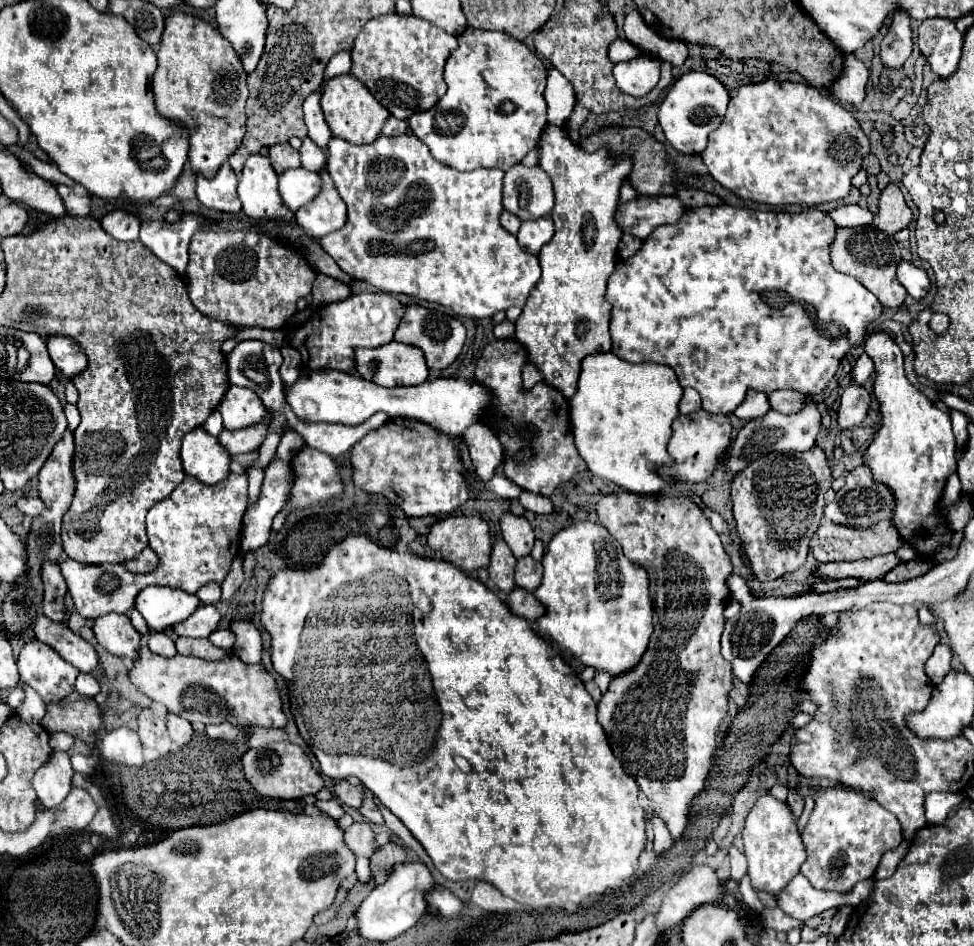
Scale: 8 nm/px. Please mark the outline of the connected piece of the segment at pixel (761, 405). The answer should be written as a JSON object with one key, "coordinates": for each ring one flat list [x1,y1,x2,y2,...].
{"coordinates":[[750,390,750,392,746,394,746,400,744,400,732,414,738,416,738,418,742,418,742,420,752,420,752,418,760,418,760,416,766,414,768,410,770,410,770,406,768,406,766,394]]}

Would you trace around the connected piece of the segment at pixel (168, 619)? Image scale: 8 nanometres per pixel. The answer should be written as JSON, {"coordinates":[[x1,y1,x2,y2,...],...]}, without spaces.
{"coordinates":[[150,586,146,590,142,590,136,596,136,604,134,608,144,616,144,620,148,622,148,626,156,632,164,632,166,628,170,628,172,624,178,624,182,620,186,620,196,608,198,608,198,598,190,596,182,590,170,590,168,586]]}

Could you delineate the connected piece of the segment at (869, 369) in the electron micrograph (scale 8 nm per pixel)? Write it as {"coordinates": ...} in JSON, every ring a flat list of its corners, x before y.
{"coordinates":[[862,352,860,358,858,358,856,364,854,364,854,372,852,372,854,382,856,382,856,384,864,384,864,382,870,378,872,372,874,372,874,364,870,362,870,356]]}

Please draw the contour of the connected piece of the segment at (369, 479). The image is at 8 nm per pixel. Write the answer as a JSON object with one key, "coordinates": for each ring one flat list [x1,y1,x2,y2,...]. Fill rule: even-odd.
{"coordinates":[[392,418,384,426,370,430,360,442,352,446,350,462,352,462,354,486,370,494,386,496,394,506,400,506,406,516,450,514,470,498,470,488,466,486,466,478,462,474,462,462,458,458,458,450,454,446,452,436,442,434,440,430,432,430,432,426,418,420]]}

